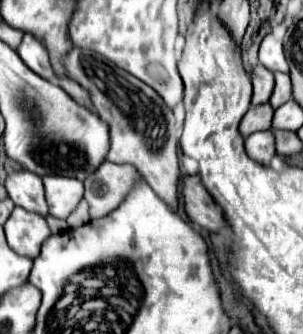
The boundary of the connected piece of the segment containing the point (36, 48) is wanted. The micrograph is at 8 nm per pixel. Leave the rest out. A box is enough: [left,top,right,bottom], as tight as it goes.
[16,33,54,83]

